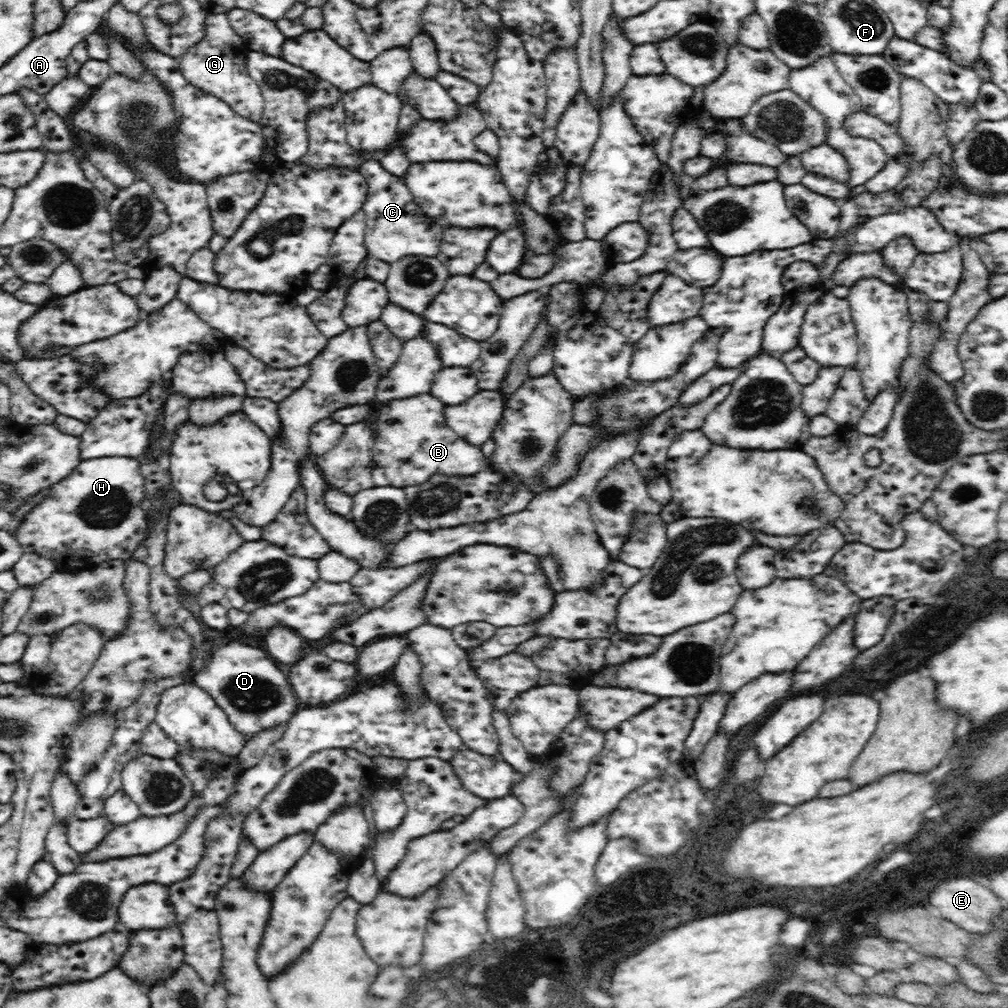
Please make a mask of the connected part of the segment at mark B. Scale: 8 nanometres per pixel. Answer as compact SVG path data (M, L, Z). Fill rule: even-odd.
M424 393L406 398L392 399L380 412L376 420L376 450L380 454L373 454L378 466L384 468L384 475L394 487L406 488L419 485L430 480L432 475L470 476L490 468L490 457L482 453L481 447L466 442L458 436L444 420L444 404L440 399Z

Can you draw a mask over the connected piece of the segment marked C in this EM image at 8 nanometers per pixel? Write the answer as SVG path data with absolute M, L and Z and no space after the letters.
M378 160L365 161L359 172L364 176L368 185L368 196L363 206L366 218L364 223L365 246L368 255L388 263L396 262L404 256L436 257L443 242L444 227L426 215L414 202L414 197L412 197L410 189L406 187L404 178L393 176L387 172Z

